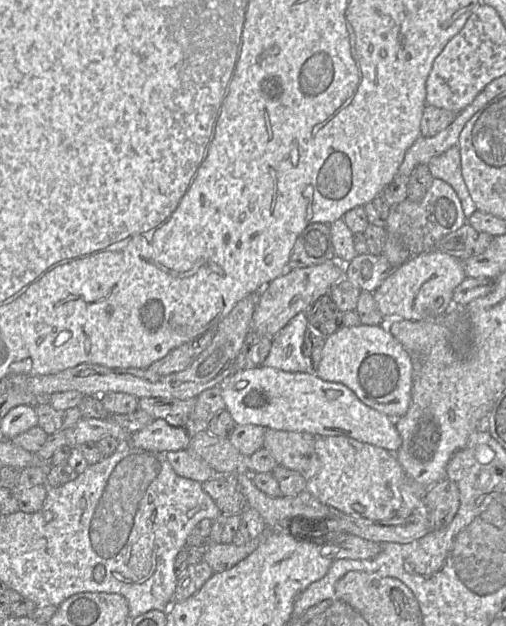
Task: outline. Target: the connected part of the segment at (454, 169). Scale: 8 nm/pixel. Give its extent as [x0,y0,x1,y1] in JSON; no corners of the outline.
[427,145,479,219]

